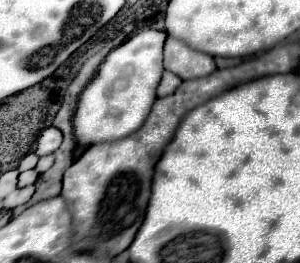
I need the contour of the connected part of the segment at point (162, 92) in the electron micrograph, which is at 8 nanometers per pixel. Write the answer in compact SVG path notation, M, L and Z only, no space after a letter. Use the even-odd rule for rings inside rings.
M165 72L163 80L161 80L159 88L157 88L157 96L169 96L173 90L177 90L179 84L181 84L181 78L175 78L175 74Z

